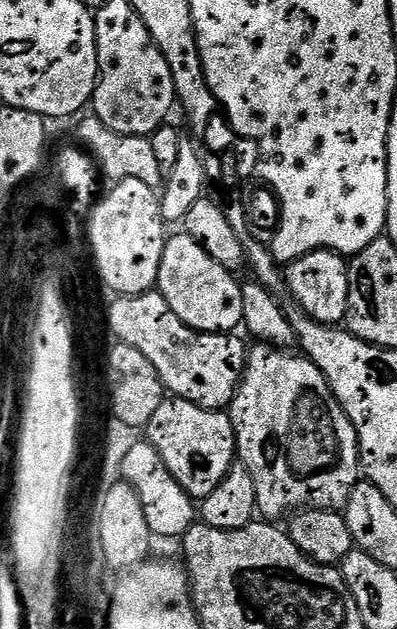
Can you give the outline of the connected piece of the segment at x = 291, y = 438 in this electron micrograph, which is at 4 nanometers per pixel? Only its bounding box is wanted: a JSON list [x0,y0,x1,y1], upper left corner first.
[230,344,362,519]

